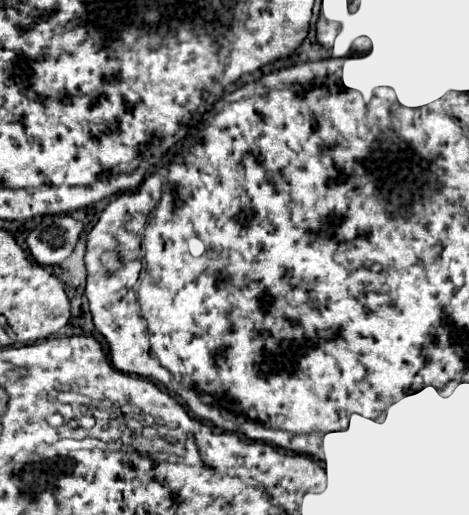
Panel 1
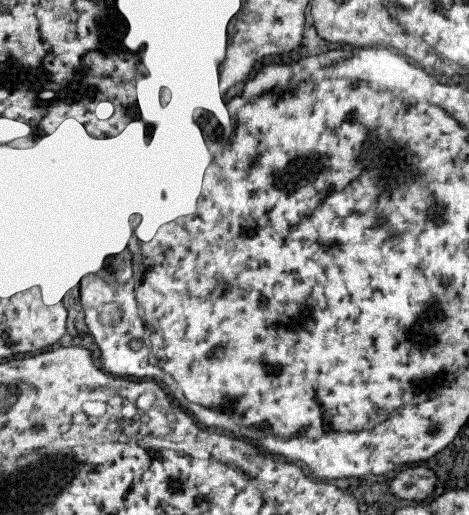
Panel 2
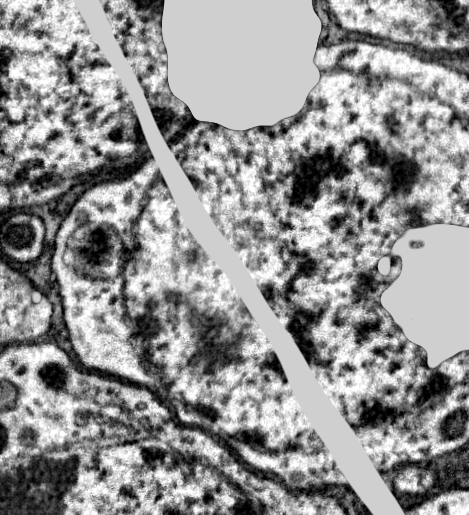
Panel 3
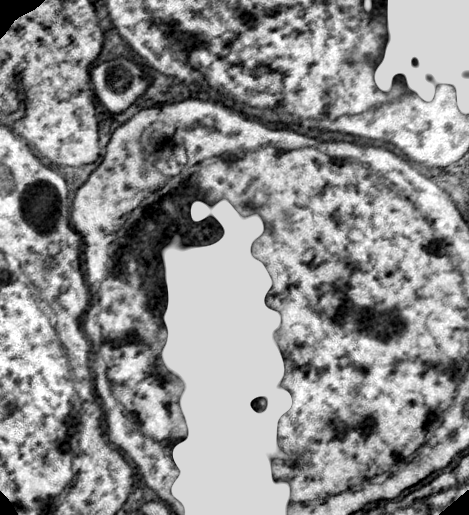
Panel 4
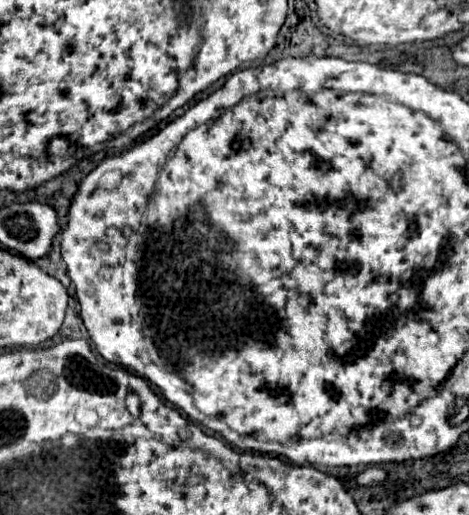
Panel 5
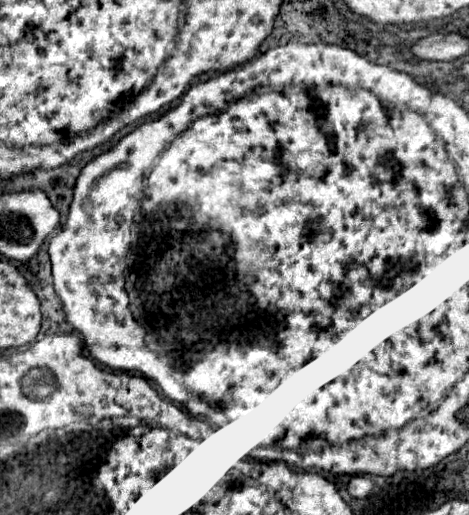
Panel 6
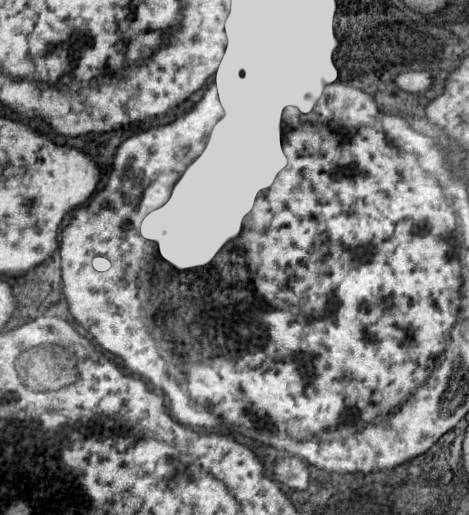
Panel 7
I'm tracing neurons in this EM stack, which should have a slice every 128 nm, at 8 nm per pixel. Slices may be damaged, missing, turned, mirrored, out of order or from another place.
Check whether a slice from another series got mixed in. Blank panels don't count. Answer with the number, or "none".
none

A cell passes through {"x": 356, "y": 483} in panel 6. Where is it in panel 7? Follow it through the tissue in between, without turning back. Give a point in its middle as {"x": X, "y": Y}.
{"x": 292, "y": 472}

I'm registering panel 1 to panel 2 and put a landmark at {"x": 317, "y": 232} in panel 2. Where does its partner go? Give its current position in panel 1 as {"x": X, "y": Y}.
{"x": 319, "y": 232}

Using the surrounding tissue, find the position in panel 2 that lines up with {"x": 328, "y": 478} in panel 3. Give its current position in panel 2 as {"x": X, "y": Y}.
{"x": 344, "y": 465}

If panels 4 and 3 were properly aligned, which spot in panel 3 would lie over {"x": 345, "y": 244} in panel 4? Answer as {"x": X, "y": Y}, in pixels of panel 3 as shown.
{"x": 308, "y": 160}

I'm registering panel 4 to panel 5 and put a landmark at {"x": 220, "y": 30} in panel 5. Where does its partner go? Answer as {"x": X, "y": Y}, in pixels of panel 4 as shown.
{"x": 405, "y": 106}

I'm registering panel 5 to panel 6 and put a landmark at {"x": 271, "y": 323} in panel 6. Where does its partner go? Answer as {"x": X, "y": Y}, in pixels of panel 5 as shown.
{"x": 279, "y": 331}

